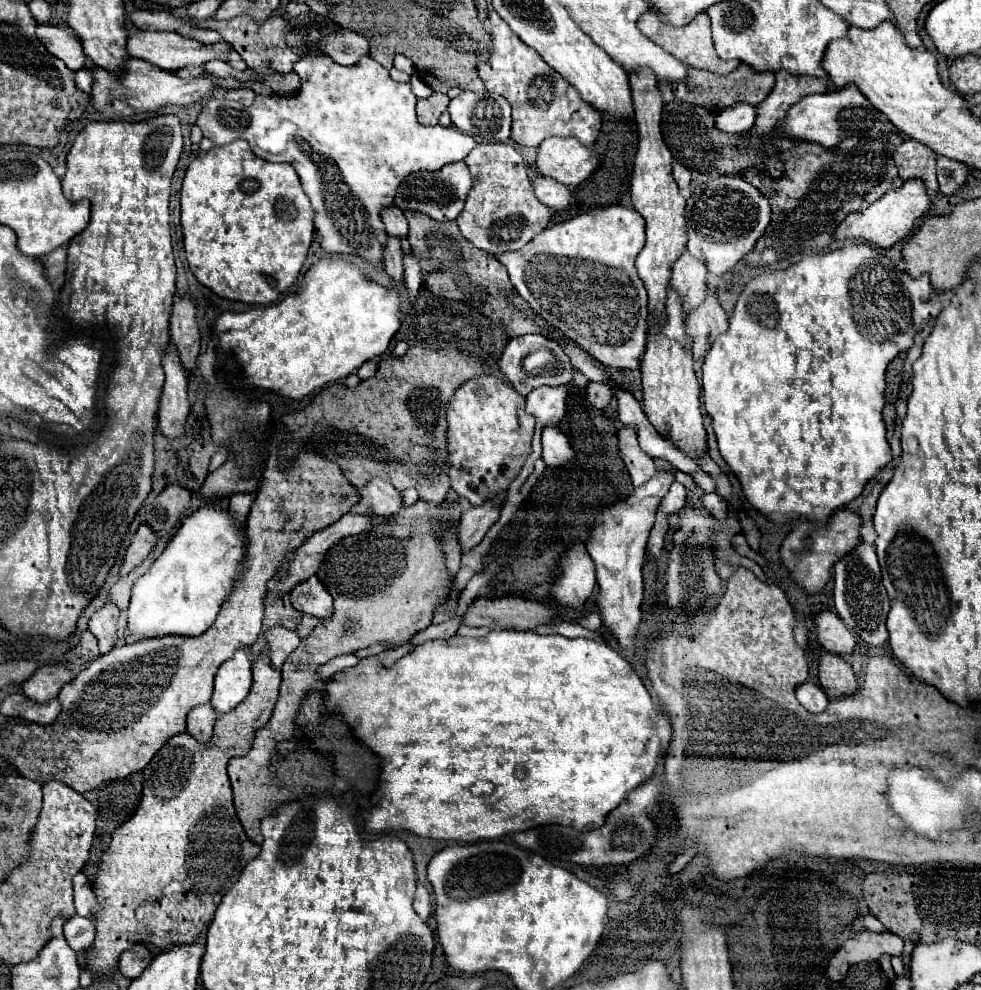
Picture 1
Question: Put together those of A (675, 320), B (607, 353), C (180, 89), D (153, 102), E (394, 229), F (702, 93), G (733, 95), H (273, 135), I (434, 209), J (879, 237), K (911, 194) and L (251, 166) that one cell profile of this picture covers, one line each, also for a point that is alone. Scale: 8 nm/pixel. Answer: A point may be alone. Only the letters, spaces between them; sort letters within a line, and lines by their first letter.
A
B
C D
E
F G
H
I
J K
L

